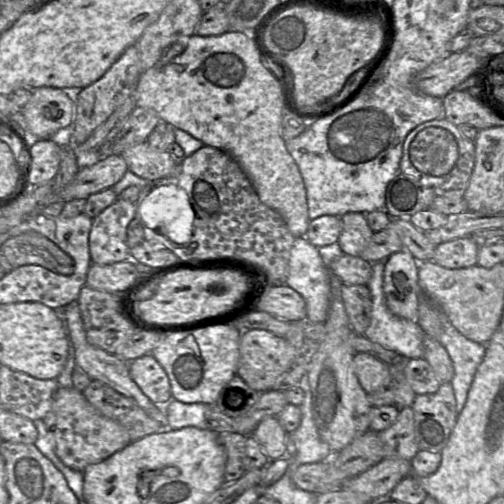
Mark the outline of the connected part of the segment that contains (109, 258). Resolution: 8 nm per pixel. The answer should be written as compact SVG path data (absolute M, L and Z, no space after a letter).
M120 197L93 218L89 234L91 262L107 265L130 258L127 227L136 217L136 205Z

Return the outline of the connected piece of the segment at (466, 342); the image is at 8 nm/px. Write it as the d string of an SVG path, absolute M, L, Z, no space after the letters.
M451 323L445 328L439 342L445 347L453 363L454 376L451 384L458 417L466 403L477 368L484 358L486 344L466 338Z

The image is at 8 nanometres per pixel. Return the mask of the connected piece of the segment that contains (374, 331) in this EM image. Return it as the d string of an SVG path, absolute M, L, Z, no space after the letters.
M380 260L372 264L372 276L366 285L370 291L372 299L371 322L366 329L364 336L374 343L399 353L405 359L423 358L423 340L426 335L417 321L407 320L394 315L386 305L383 291L383 271L385 260Z

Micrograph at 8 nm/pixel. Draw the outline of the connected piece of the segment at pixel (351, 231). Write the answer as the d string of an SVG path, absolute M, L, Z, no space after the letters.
M349 212L341 216L341 223L342 231L338 239L341 255L360 257L374 234L368 225L366 214Z

